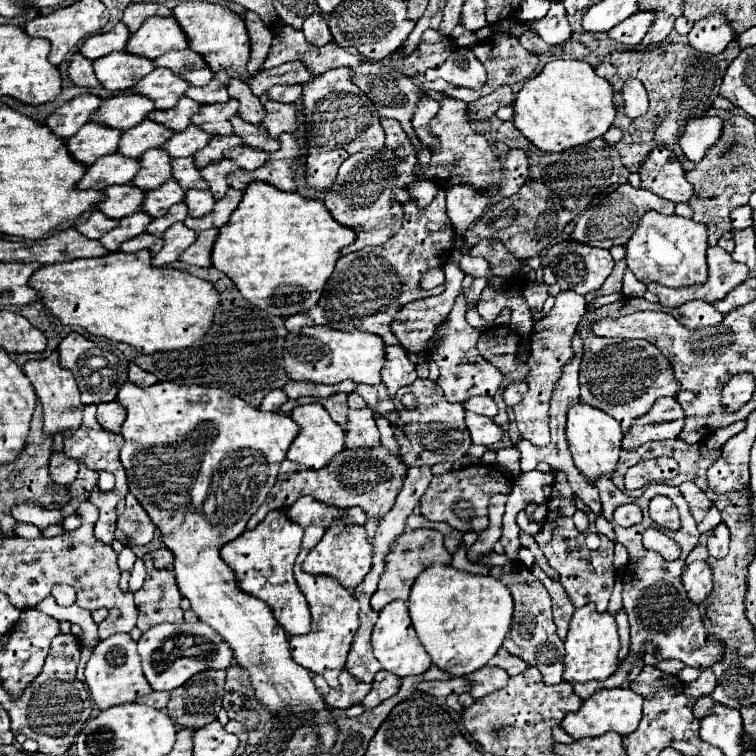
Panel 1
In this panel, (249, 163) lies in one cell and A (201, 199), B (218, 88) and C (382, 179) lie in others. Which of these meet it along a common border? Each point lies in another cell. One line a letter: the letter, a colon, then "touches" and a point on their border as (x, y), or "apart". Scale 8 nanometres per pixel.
A: apart
B: apart
C: apart

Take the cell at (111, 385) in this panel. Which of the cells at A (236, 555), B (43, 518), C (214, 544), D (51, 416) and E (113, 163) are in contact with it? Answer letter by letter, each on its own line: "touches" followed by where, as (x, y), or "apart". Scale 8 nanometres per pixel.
A: apart
B: apart
C: touches (119, 390)
D: touches (73, 376)
E: apart

